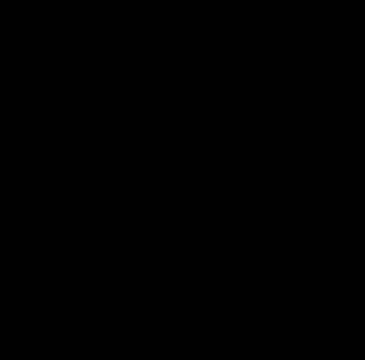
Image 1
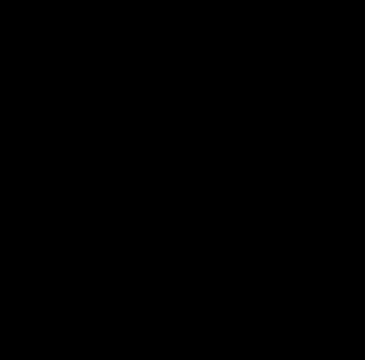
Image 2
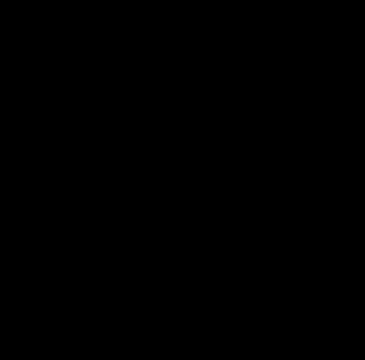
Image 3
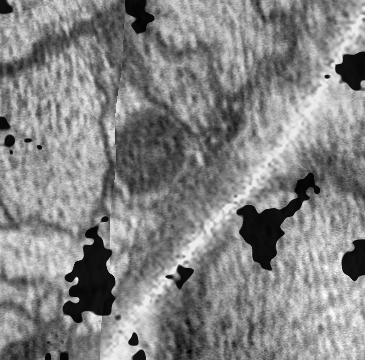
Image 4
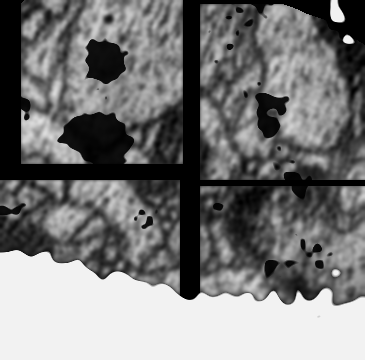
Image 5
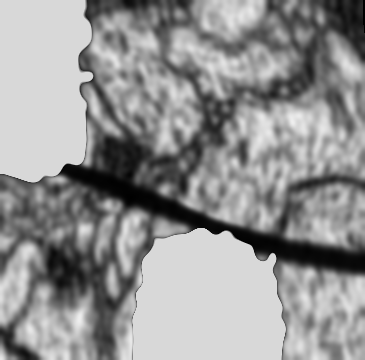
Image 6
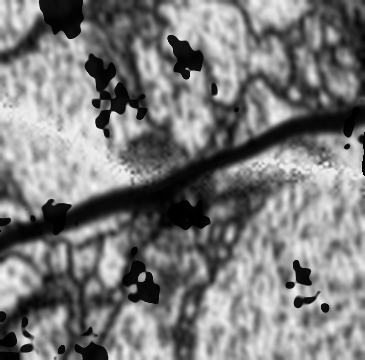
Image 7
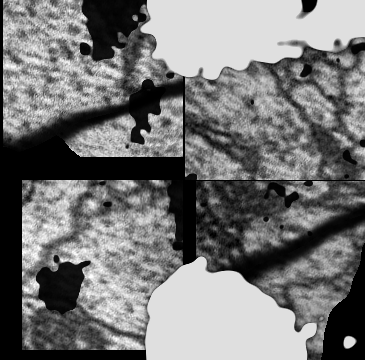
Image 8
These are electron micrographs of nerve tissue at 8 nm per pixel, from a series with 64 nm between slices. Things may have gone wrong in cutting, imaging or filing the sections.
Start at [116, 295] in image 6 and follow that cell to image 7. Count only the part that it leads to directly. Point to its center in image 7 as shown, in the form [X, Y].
[93, 287]

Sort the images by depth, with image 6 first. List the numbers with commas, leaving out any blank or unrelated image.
6, 8, 7, 4, 5

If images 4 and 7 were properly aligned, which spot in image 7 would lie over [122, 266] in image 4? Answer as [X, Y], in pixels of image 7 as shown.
[124, 249]

